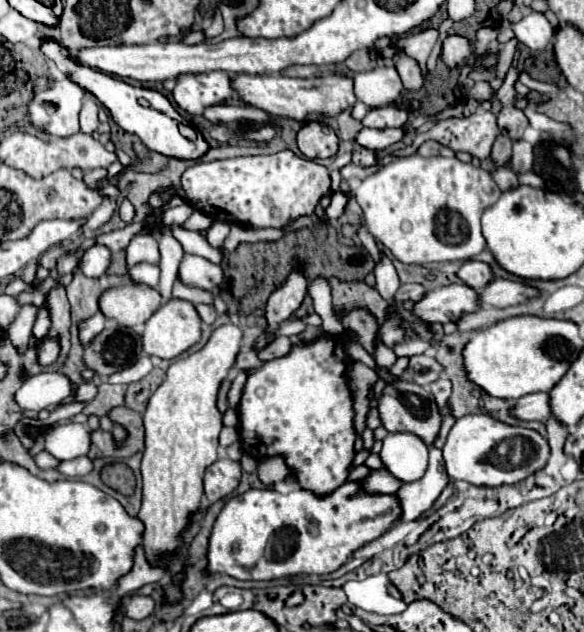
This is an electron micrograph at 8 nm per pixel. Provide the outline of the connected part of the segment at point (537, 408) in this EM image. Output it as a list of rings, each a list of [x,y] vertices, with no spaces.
[[[547,393],[523,395],[511,407],[511,415],[515,415],[517,419],[525,419],[525,421],[533,421],[533,419],[535,421],[547,421],[551,417],[549,395]]]

